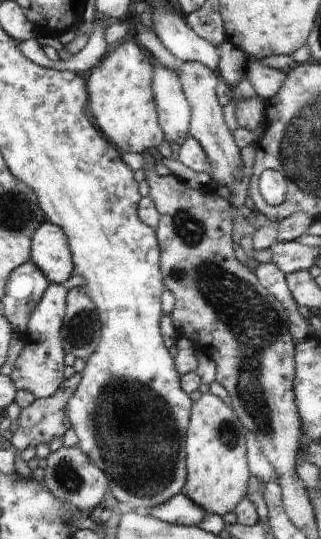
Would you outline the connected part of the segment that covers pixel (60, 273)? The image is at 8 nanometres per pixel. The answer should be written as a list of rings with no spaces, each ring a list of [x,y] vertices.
[[[47,222],[39,227],[33,235],[33,261],[45,272],[50,283],[62,285],[75,274],[75,262],[72,256],[71,243],[56,223]]]

